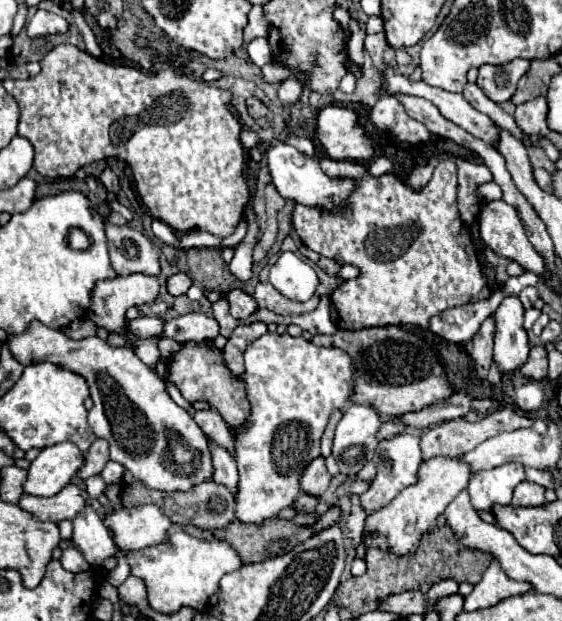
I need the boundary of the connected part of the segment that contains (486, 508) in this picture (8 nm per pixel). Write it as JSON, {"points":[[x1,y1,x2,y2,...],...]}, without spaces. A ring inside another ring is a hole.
{"points":[[505,464,491,472,479,472,469,480,471,506,481,512,491,512,493,506,507,506,513,488,523,480,521,464]]}

